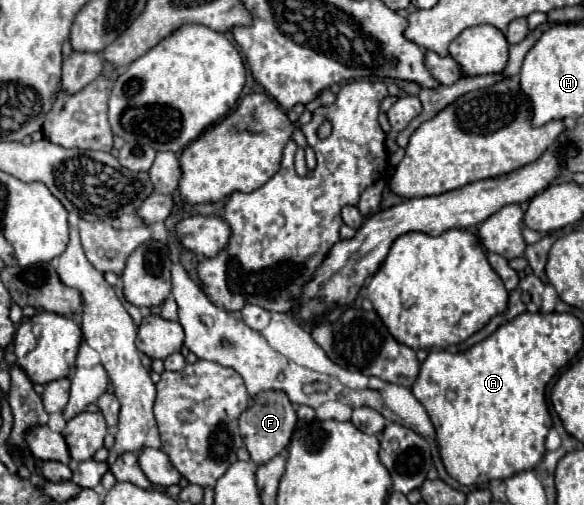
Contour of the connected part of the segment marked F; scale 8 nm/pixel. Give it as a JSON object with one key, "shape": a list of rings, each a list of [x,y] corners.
{"shape":[[[266,390],[266,392],[260,392],[258,396],[254,396],[250,402],[250,408],[240,418],[242,440],[250,452],[252,462],[260,466],[260,464],[266,464],[268,460],[272,460],[272,456],[280,454],[288,446],[294,426],[296,426],[296,410],[284,392]]]}

